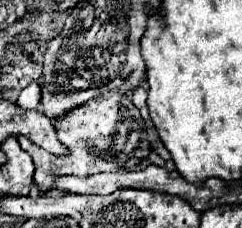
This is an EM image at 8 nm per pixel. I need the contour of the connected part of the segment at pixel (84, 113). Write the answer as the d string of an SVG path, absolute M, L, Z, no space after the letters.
M107 91L95 99L89 99L83 107L73 107L65 115L53 119L57 139L67 147L67 155L55 157L29 141L27 137L17 137L21 149L25 149L35 163L33 181L41 191L49 191L53 177L57 175L89 175L99 171L117 169L145 169L149 165L151 145L145 133L145 121L139 109L131 103L129 95L119 91Z

